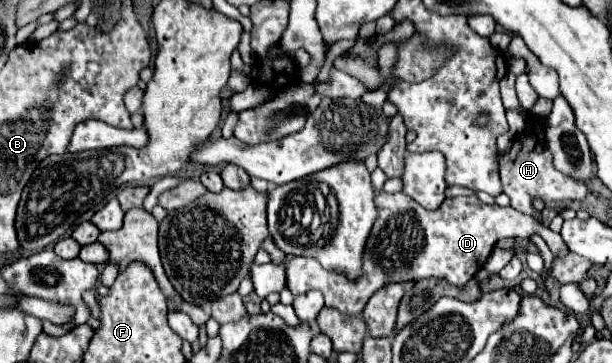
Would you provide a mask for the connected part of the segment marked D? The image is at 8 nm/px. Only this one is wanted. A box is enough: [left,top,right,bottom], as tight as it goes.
[287,191,569,315]

